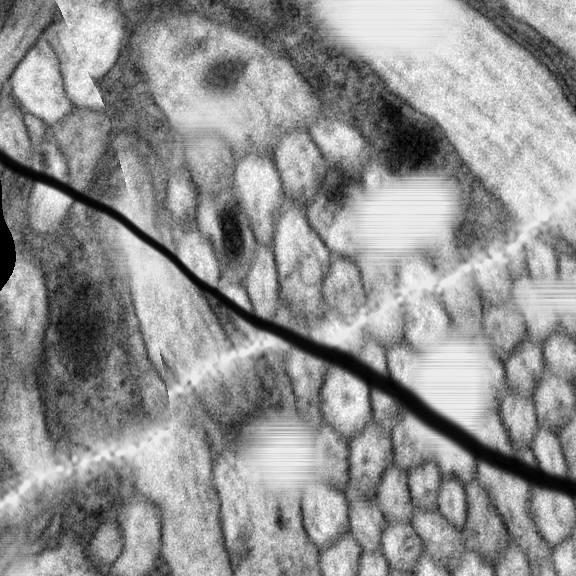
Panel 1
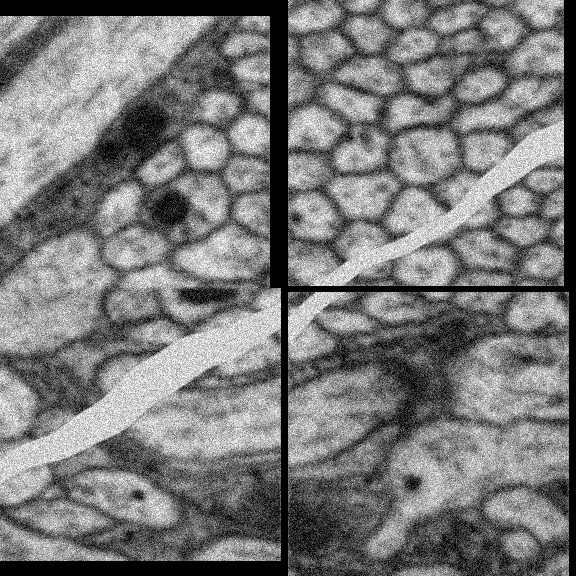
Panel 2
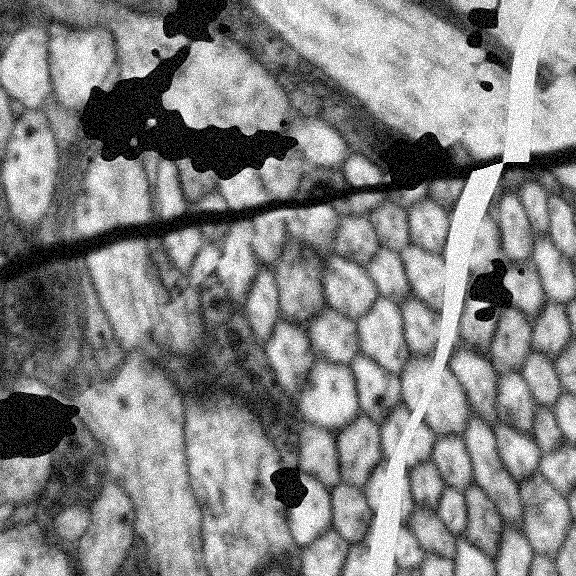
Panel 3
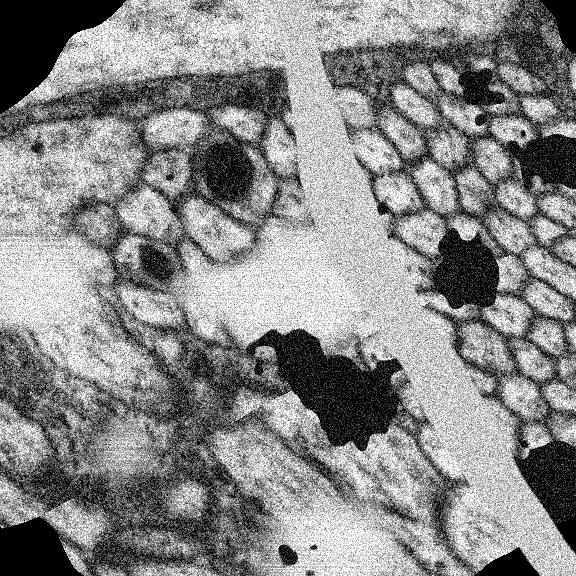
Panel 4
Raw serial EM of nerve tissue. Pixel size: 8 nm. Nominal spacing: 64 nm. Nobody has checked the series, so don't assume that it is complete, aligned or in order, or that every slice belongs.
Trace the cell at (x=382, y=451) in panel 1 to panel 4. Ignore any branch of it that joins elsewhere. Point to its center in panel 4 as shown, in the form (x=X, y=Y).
(x=484, y=347)

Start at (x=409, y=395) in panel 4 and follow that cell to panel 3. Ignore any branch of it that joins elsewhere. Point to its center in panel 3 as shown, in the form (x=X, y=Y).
(x=318, y=458)

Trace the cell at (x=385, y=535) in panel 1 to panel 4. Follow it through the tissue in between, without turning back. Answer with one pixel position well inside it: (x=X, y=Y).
(x=558, y=396)

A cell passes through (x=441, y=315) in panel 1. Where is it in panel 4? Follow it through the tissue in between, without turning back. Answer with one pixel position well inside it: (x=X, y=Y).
(x=398, y=194)

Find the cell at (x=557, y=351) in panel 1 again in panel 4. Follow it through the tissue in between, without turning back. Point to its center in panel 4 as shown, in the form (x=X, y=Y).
(x=512, y=132)

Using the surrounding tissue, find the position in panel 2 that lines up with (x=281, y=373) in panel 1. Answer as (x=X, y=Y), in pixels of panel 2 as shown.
(x=401, y=331)

